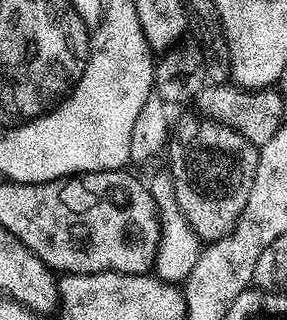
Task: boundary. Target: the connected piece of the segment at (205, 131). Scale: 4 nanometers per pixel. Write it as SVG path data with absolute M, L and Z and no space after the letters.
M204 117L179 138L171 150L171 183L175 199L193 232L204 243L226 238L237 224L253 189L253 176L257 176L259 147L249 144L245 136L211 117Z

